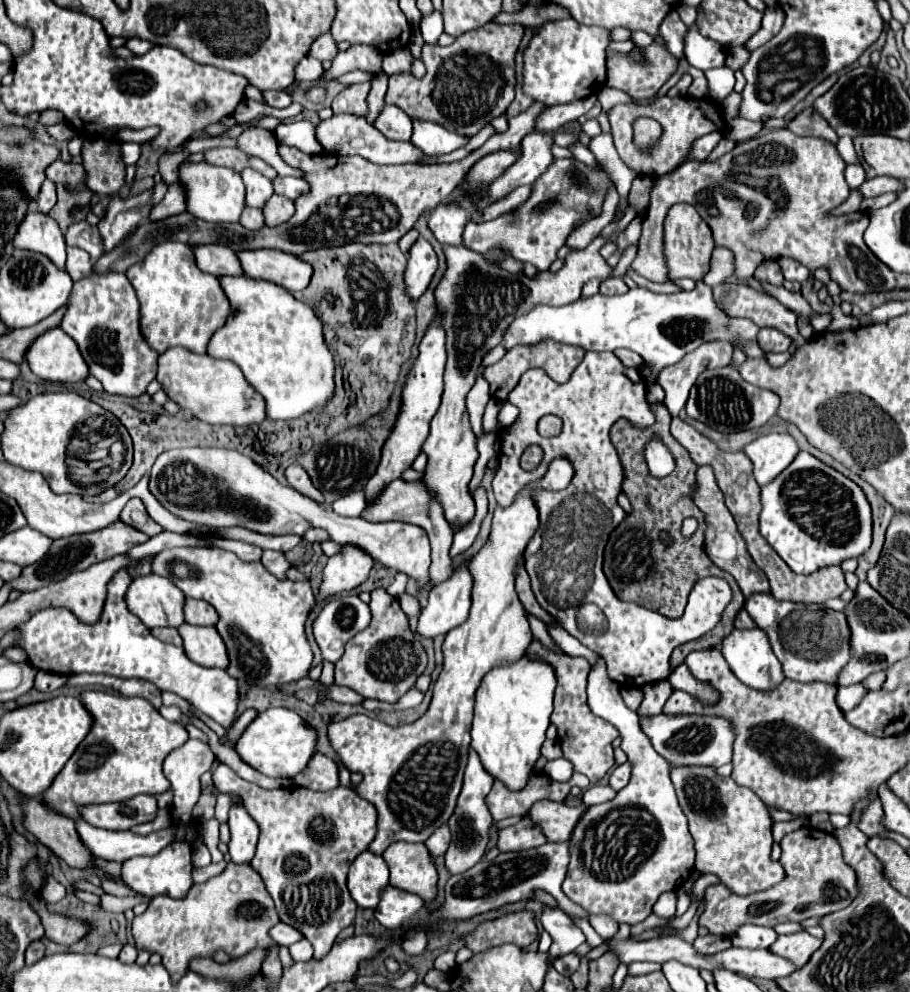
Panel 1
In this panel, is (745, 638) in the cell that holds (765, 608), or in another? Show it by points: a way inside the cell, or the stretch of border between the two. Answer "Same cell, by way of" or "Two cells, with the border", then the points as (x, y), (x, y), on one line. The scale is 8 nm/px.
Two cells, with the border (756, 626), (759, 629), (763, 629), (768, 635), (771, 647), (777, 659), (781, 662), (786, 678)

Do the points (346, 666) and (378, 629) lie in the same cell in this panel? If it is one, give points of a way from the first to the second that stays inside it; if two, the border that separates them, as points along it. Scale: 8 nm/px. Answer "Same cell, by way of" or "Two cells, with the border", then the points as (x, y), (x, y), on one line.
Same cell, by way of (365, 649)

